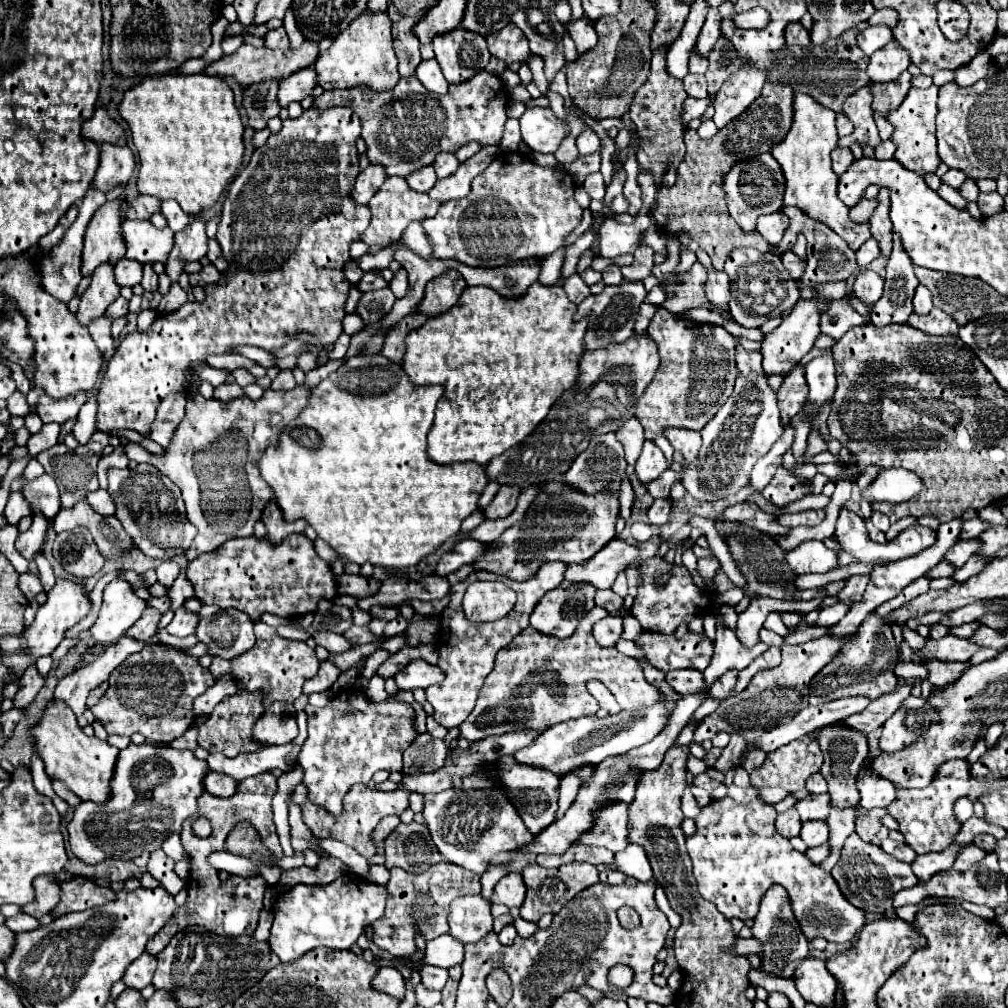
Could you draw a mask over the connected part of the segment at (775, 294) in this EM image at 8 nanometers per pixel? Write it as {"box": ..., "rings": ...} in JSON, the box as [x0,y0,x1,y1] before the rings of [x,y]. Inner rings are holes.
{"box":[724,249,798,327],"rings":[[[734,249],[726,261],[724,271],[730,277],[730,303],[728,309],[734,317],[736,323],[740,323],[742,327],[760,327],[762,323],[766,323],[772,317],[782,317],[786,315],[798,299],[798,287],[796,281],[792,281],[786,269],[782,265],[780,258],[772,256],[774,262],[774,271],[778,273],[779,280],[785,280],[785,283],[770,284],[764,281],[760,275],[763,274],[763,269],[759,264],[752,263],[769,263],[766,262],[766,255],[754,251],[754,249]],[[779,264],[779,269],[776,267]],[[758,275],[758,277],[756,277]],[[734,285],[734,287],[732,287]]]}

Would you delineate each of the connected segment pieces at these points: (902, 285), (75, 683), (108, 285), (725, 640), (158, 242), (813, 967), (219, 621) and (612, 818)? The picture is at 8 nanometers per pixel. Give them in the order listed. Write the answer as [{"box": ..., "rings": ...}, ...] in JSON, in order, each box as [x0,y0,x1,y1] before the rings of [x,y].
[{"box":[872,237,918,327],"rings":[[[894,237],[894,249],[886,265],[884,293],[872,307],[872,323],[882,327],[890,323],[906,323],[912,313],[912,297],[918,287],[918,279],[914,273],[914,265],[910,265],[910,257],[902,253],[902,241]]]},{"box":[54,637,156,715],"rings":[[[130,637],[118,639],[114,645],[110,645],[94,663],[74,671],[72,675],[66,675],[58,681],[58,687],[54,691],[56,699],[62,699],[70,705],[70,709],[80,715],[86,711],[86,697],[88,693],[98,687],[100,683],[108,681],[110,673],[132,653],[138,653],[146,645],[156,643],[156,637],[152,641],[134,641]]]},{"box":[76,265,120,325],"rings":[[[100,265],[94,271],[88,289],[80,297],[80,307],[76,313],[78,321],[82,325],[88,325],[92,319],[102,317],[106,307],[118,297],[120,297],[120,287],[114,281],[114,267],[112,265]]]},{"box":[704,619,769,685],"rings":[[[716,619],[716,639],[714,639],[714,657],[710,667],[704,671],[704,681],[712,685],[722,673],[736,669],[742,671],[748,667],[756,657],[760,657],[769,646],[763,642],[754,647],[744,647],[732,629],[722,625],[722,619]]]},{"box":[120,221,174,263],"rings":[[[124,221],[120,233],[126,243],[126,259],[138,263],[166,263],[174,237],[170,229],[156,229],[150,221]]]},{"box":[792,959,836,1007],"rings":[[[820,959],[800,961],[792,973],[792,979],[796,983],[796,989],[806,1001],[814,1005],[832,1007],[836,995],[836,979],[830,977],[824,961]]]},{"box":[196,609,256,659],"rings":[[[224,609],[208,619],[200,619],[196,627],[196,637],[198,629],[208,629],[208,653],[214,657],[224,657],[224,659],[236,659],[248,649],[254,647],[256,637],[252,631],[252,621],[246,617],[246,613],[238,609]]]},{"box":[576,803,628,851],"rings":[[[616,803],[596,811],[596,823],[588,835],[582,835],[576,843],[598,845],[610,851],[622,851],[628,845],[628,805]]]}]

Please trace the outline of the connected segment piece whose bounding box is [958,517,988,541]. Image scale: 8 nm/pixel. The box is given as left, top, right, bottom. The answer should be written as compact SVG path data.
M974 517L974 519L970 519L970 521L966 521L966 523L962 525L962 533L960 533L958 537L960 537L960 541L974 539L974 537L978 537L986 527L988 527L988 523L978 521L978 517Z

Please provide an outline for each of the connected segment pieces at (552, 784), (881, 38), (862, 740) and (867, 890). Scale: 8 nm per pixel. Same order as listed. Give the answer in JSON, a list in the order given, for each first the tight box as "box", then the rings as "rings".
[{"box":[480,757,560,835],"rings":[[[502,757],[498,761],[498,765],[484,765],[480,767],[484,769],[494,769],[496,777],[502,779],[498,781],[502,785],[502,789],[508,793],[508,797],[512,799],[514,807],[518,809],[520,817],[524,819],[526,827],[530,829],[532,835],[538,835],[542,829],[546,829],[554,819],[556,819],[556,811],[558,811],[558,791],[560,791],[560,779],[544,769],[536,769],[536,767],[528,767],[528,765],[518,765],[512,757]]]},{"box":[858,27,892,57],"rings":[[[866,27],[858,33],[858,47],[870,57],[874,51],[882,49],[886,43],[892,41],[892,29],[890,27]]]},{"box":[818,725,868,809],"rings":[[[830,725],[818,731],[818,741],[820,749],[824,753],[824,765],[822,765],[822,775],[828,783],[828,793],[832,797],[832,805],[838,809],[846,807],[858,807],[858,787],[856,787],[856,777],[858,769],[868,755],[868,741],[864,733],[858,733],[854,729],[846,729],[842,725]]]},{"box":[832,833,918,913],"rings":[[[852,833],[846,839],[846,845],[842,847],[842,857],[838,861],[838,867],[832,869],[832,875],[834,875],[840,891],[852,905],[866,909],[866,911],[874,909],[874,905],[878,905],[878,913],[884,911],[882,909],[884,903],[892,903],[892,899],[898,891],[918,885],[918,877],[914,875],[910,863],[890,857],[880,847],[862,841],[856,833]]]}]

